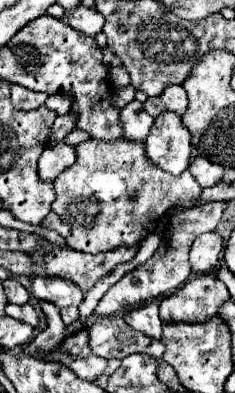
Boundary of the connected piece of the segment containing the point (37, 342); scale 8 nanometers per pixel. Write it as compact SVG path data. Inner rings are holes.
M40 301L42 305L42 311L46 313L46 321L48 321L48 327L36 337L30 341L30 345L24 349L22 355L30 355L32 351L40 349L44 357L44 353L48 353L48 349L56 349L56 345L60 345L60 341L64 341L64 321L60 317L60 309L56 309L56 305L48 303L48 301Z

